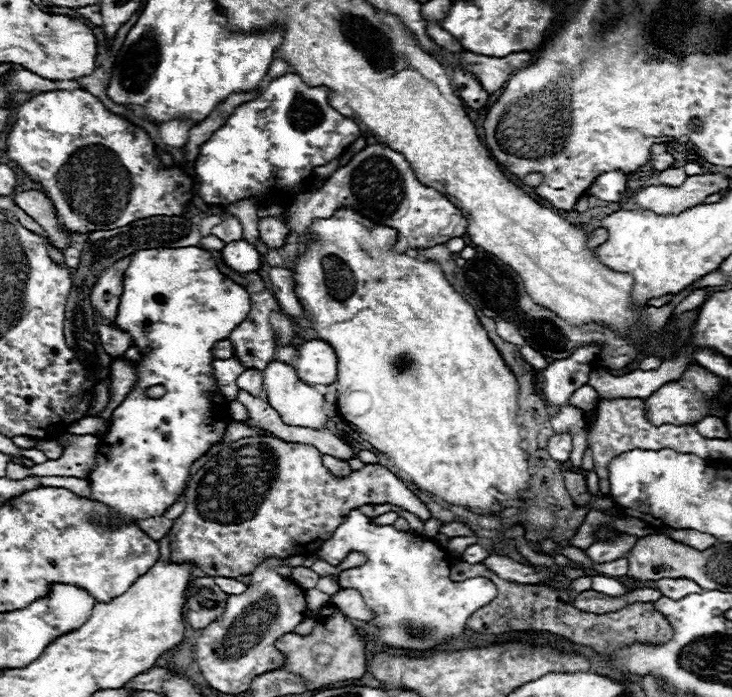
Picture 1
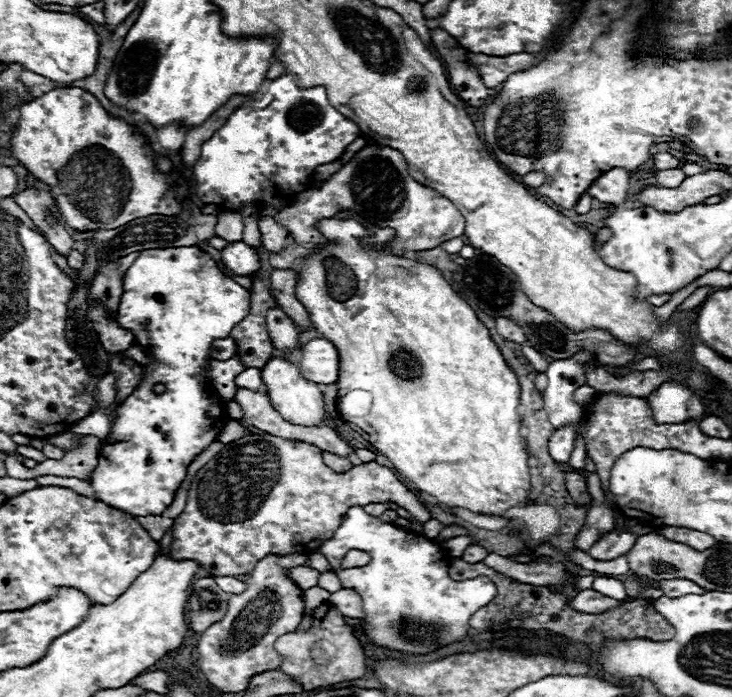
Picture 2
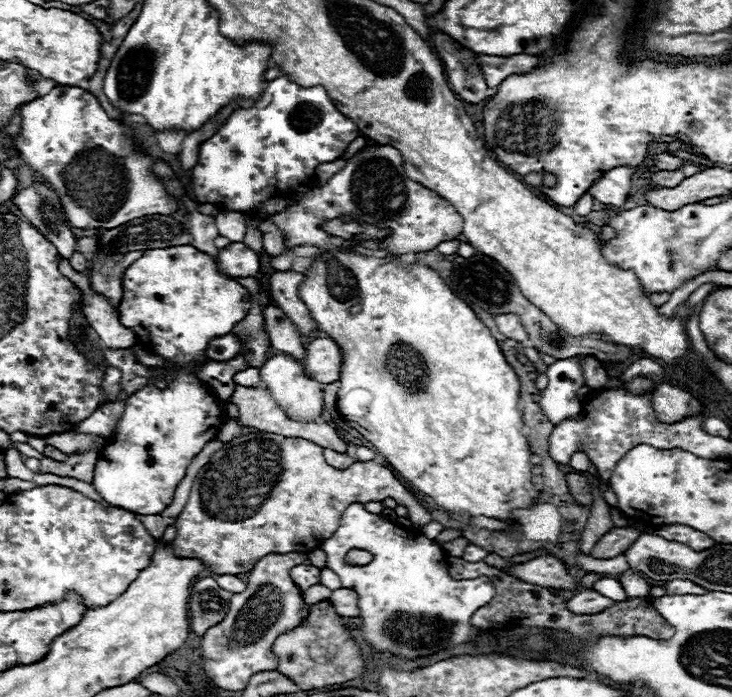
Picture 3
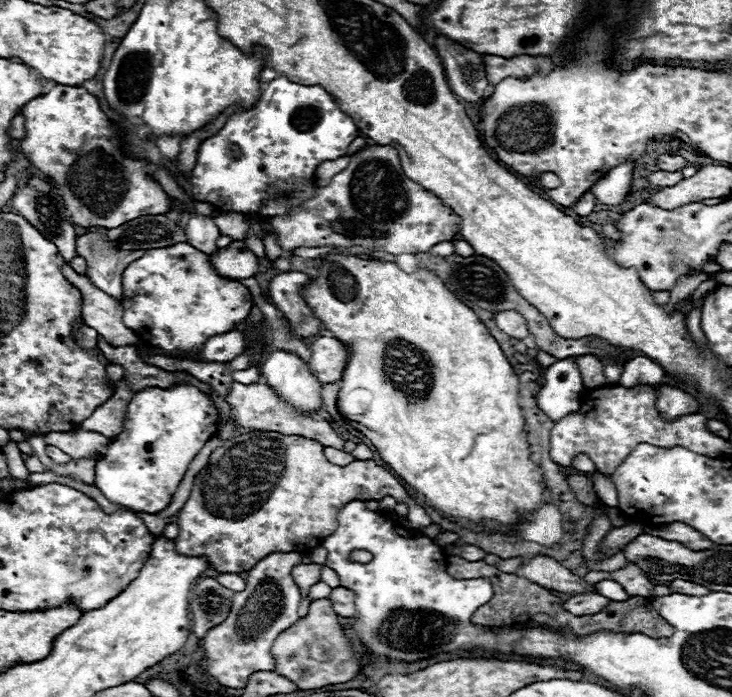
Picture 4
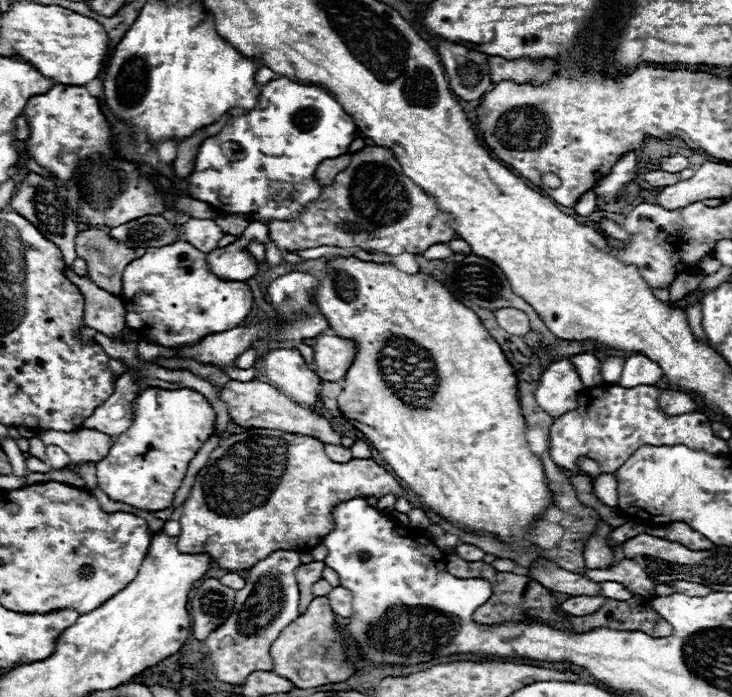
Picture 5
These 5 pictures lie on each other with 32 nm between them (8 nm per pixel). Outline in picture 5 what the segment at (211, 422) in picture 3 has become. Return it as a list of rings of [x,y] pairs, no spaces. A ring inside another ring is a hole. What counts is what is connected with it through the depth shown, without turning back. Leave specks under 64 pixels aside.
[[[190,388],[180,390],[146,390],[134,400],[134,424],[120,434],[120,438],[112,444],[106,458],[96,464],[98,484],[112,498],[124,504],[142,508],[142,510],[166,510],[172,506],[176,490],[180,488],[184,474],[188,470],[190,460],[202,448],[202,444],[214,434],[214,410],[208,400]]]

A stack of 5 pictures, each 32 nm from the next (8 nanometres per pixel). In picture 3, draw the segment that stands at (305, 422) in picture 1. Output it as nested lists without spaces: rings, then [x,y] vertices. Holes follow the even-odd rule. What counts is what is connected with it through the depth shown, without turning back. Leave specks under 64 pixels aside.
[[[278,352],[278,354],[272,354],[264,366],[260,368],[260,376],[264,380],[264,384],[270,388],[272,396],[278,400],[278,404],[282,404],[284,410],[288,410],[288,414],[292,418],[298,418],[298,420],[316,420],[322,412],[322,390],[320,390],[320,382],[312,380],[302,362],[292,358],[290,354],[284,354],[284,352]]]

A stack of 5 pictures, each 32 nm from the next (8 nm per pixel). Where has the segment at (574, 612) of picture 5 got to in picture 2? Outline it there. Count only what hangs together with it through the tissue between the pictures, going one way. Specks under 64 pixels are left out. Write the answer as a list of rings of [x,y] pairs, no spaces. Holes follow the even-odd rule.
[[[582,590],[570,600],[570,608],[574,608],[576,612],[590,612],[590,614],[606,612],[606,608],[616,608],[618,604],[622,604],[622,602],[602,596],[596,590]]]

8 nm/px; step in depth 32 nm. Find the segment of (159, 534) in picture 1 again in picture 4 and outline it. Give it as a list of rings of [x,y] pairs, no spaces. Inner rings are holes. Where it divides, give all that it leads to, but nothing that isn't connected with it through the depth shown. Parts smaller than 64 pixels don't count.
[[[136,512],[142,520],[144,520],[144,524],[150,528],[150,532],[154,534],[154,536],[158,536],[158,534],[162,534],[164,532],[164,526],[168,524],[168,522],[177,522],[178,514],[170,517],[170,518],[160,518],[160,516],[156,516],[156,514],[146,514],[146,512]]]

